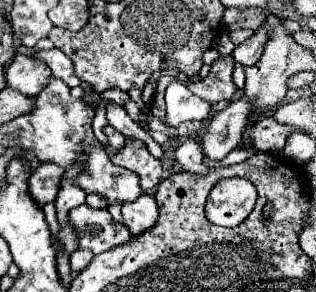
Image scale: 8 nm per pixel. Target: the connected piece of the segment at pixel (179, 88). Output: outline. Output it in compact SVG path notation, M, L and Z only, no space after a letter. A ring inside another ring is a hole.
M174 81L166 89L166 123L168 127L178 127L184 121L206 121L210 113L210 103L198 99L180 81Z

